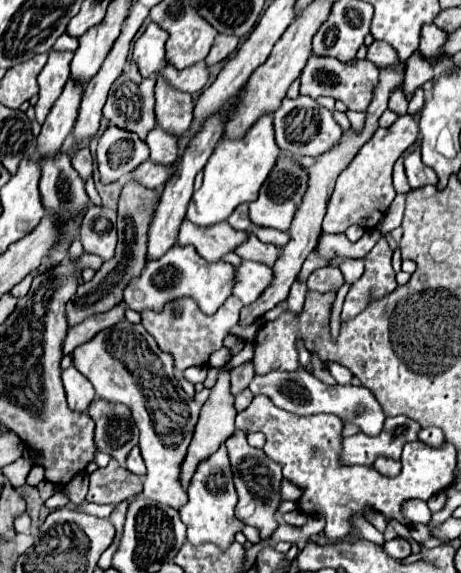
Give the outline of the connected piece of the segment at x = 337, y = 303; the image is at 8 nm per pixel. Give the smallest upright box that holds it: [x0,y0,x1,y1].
[331,282,350,339]

